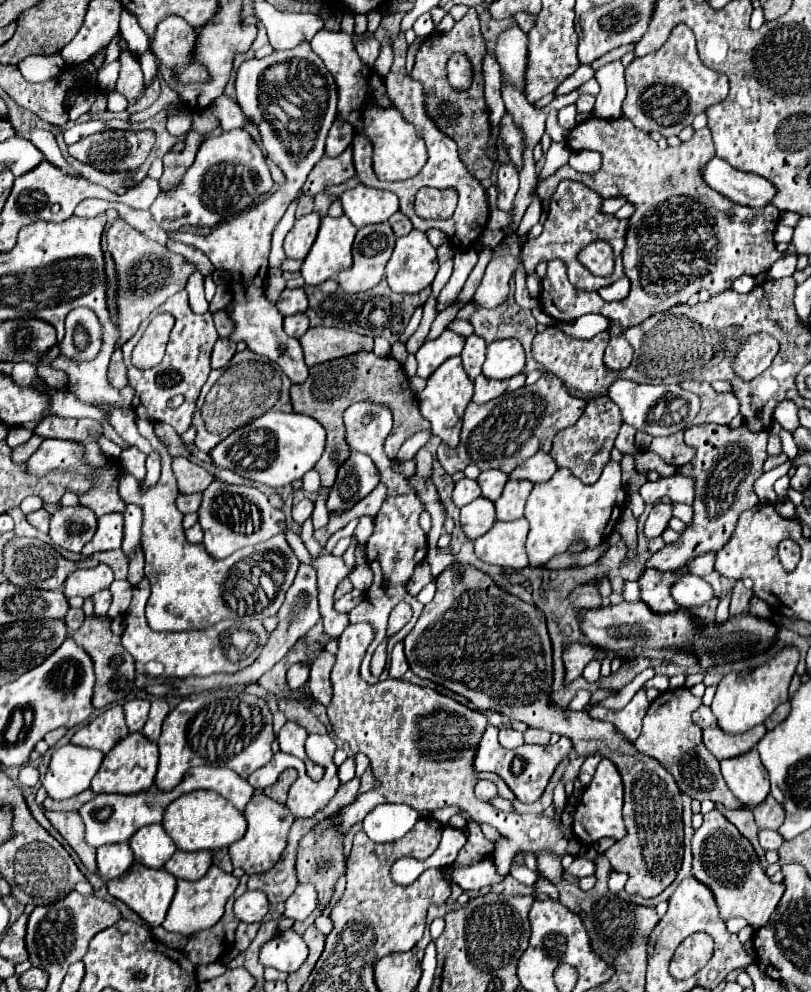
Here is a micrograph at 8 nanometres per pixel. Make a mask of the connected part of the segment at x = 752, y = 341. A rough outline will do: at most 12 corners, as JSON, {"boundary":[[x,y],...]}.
{"boundary":[[765,332],[742,340],[732,370],[750,382],[778,354],[778,342]]}

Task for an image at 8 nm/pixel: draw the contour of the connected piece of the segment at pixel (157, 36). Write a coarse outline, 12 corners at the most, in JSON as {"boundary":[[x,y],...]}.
{"boundary":[[166,16],[154,32],[152,54],[182,82],[206,80],[194,64],[198,30]]}

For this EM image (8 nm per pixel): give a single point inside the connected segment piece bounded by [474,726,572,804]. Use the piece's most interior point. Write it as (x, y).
(526, 770)

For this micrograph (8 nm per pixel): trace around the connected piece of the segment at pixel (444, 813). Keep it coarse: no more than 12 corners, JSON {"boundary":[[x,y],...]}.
{"boundary":[[442,808],[434,812],[432,816],[440,824],[446,824],[454,814],[462,814],[466,822],[472,818],[466,816],[460,808]]}

